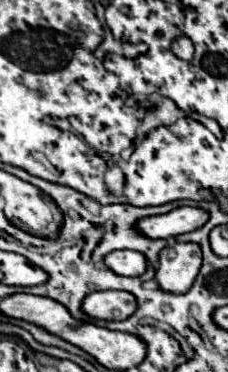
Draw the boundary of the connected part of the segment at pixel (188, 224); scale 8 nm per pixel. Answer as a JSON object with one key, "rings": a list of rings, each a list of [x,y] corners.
{"rings":[[[184,206],[184,208],[176,208],[162,216],[150,216],[150,218],[138,220],[136,232],[146,238],[154,238],[154,240],[156,238],[170,240],[174,236],[200,228],[206,220],[208,220],[208,214],[204,214],[204,210]]]}

